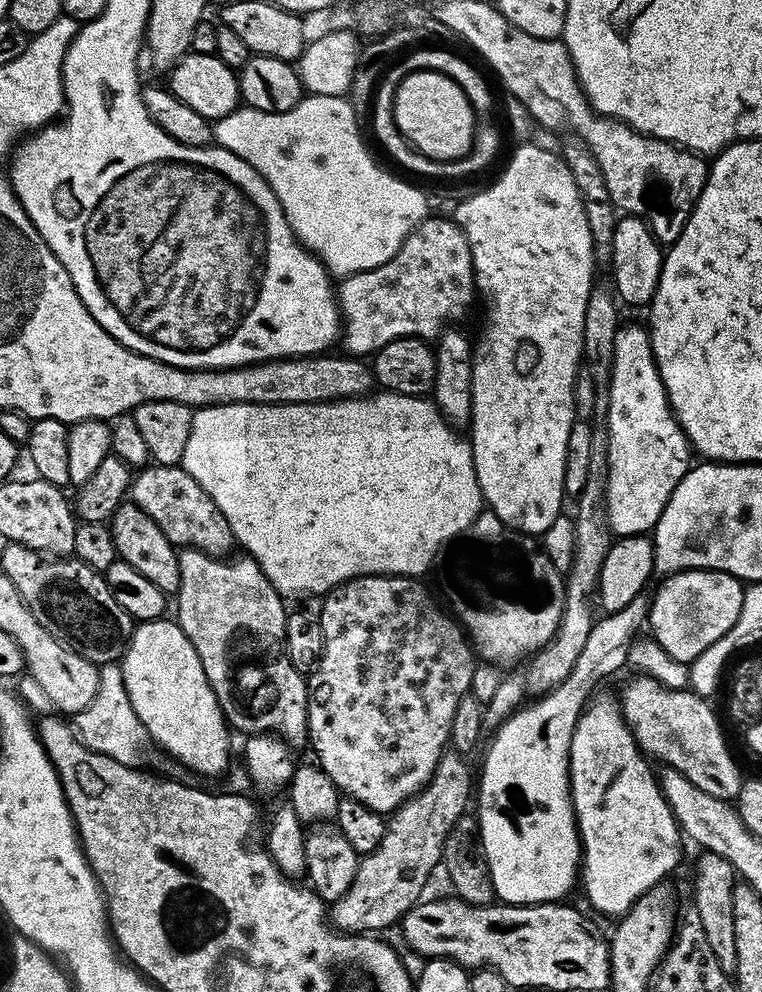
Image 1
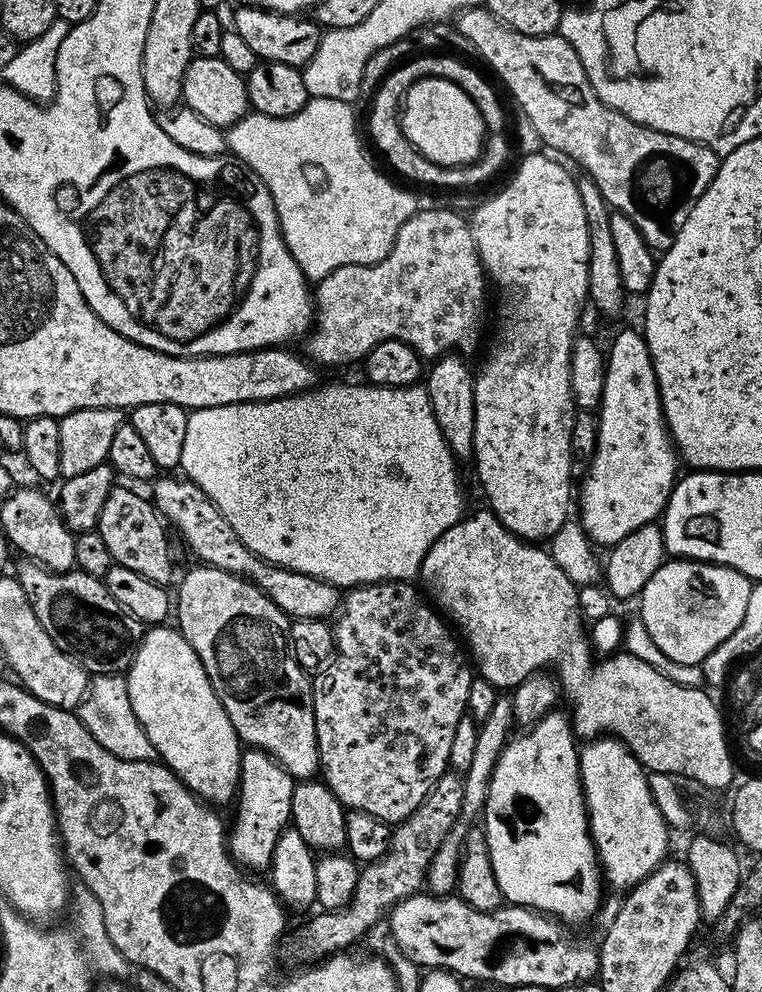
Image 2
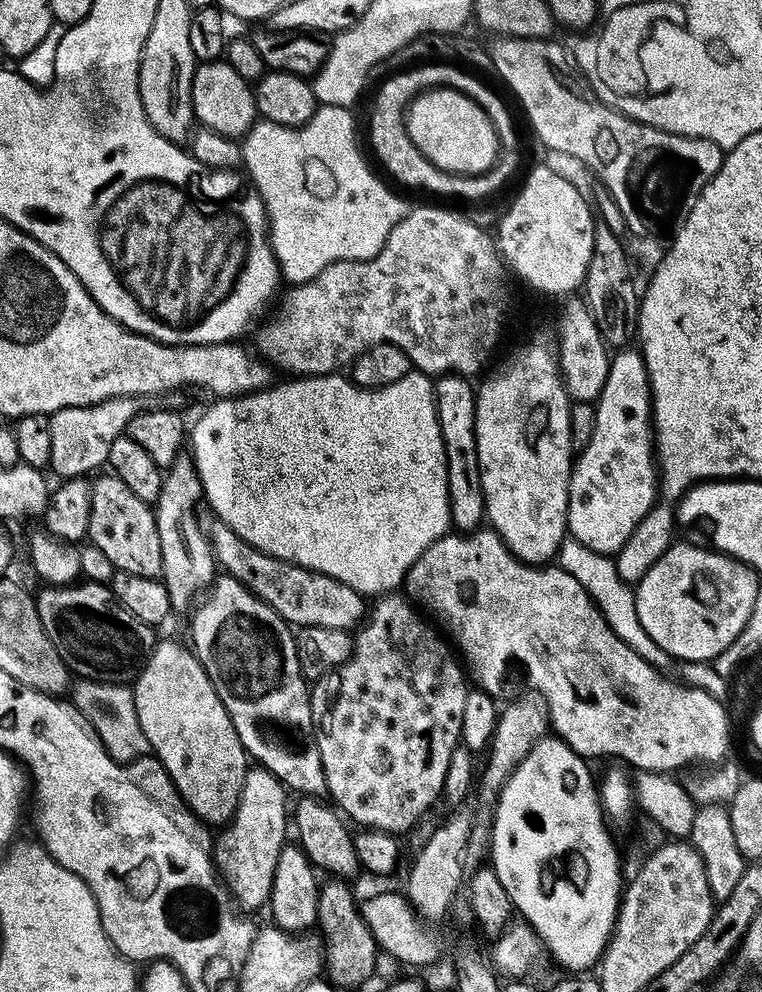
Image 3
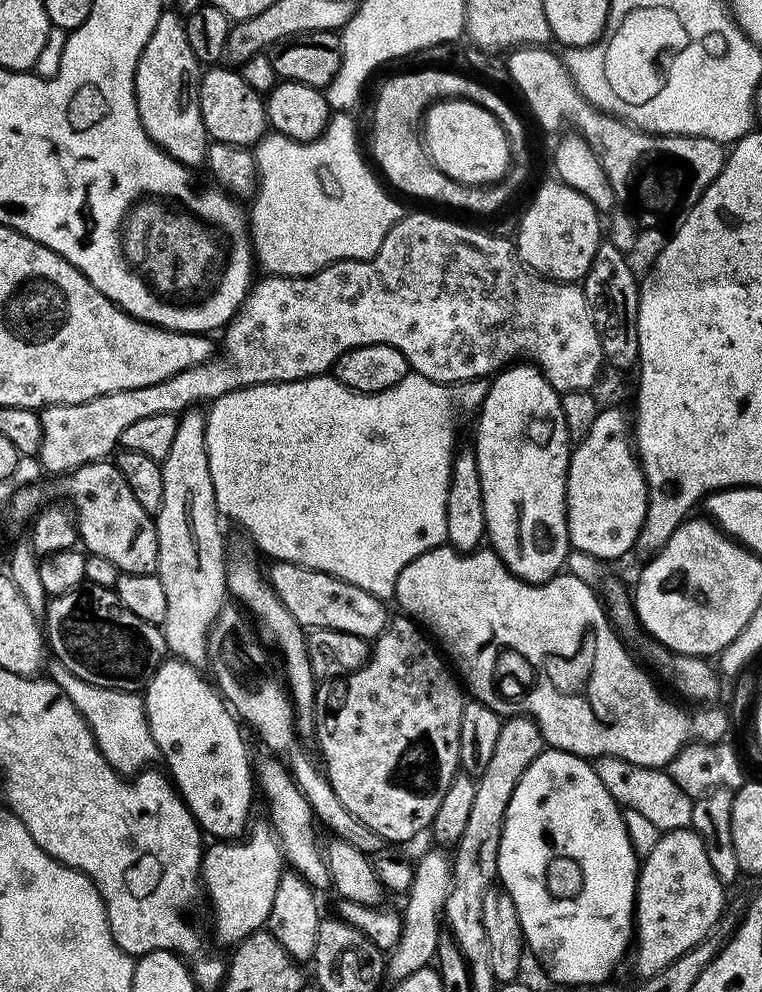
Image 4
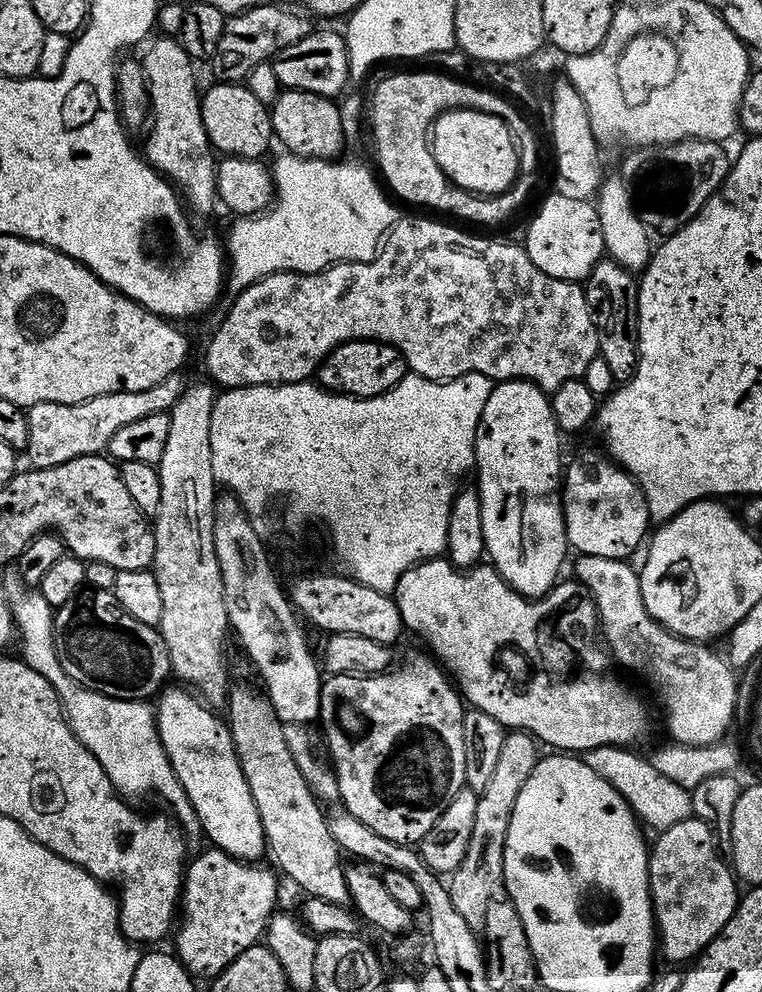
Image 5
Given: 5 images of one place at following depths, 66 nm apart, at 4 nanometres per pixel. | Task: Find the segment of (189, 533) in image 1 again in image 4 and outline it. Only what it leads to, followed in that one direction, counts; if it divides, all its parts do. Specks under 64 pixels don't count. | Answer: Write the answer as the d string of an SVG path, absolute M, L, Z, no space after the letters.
M277 560L267 565L268 584L294 614L300 627L305 630L329 628L342 630L346 634L358 634L362 639L372 642L382 634L390 619L388 604L374 594L362 590L358 586L350 586L350 582L342 582L330 574L322 574L318 570L303 568L285 560Z

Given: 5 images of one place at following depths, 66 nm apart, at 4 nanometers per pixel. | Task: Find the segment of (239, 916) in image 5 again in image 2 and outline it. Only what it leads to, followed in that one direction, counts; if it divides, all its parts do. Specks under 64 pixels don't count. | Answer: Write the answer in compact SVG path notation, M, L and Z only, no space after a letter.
M248 750L240 757L240 786L235 801L236 817L227 829L228 853L245 870L267 869L272 862L274 846L291 821L291 802L297 781L267 752Z

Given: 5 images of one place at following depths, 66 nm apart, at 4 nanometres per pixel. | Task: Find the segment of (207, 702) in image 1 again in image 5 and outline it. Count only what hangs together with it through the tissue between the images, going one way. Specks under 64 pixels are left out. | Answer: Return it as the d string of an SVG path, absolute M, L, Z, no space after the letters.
M165 687L159 693L160 704L155 705L156 729L170 766L194 806L201 833L205 837L208 835L215 847L234 858L259 861L259 856L266 852L262 818L258 818L254 794L250 794L250 786L246 786L236 747L232 745L232 731L187 687L172 687Z

